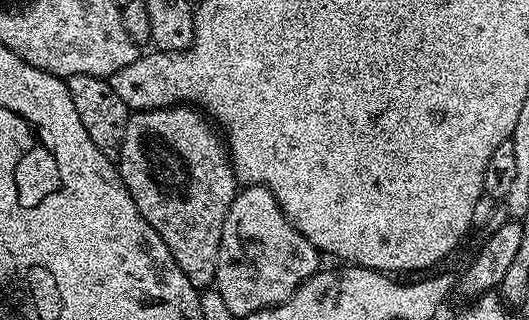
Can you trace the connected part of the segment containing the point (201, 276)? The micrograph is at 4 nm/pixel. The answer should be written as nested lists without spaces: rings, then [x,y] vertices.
[[[192,106],[152,108],[146,112],[134,111],[127,122],[127,130],[123,134],[121,149],[115,153],[115,163],[118,172],[121,173],[123,182],[127,186],[127,190],[131,194],[131,198],[135,202],[135,206],[139,206],[139,214],[143,214],[143,218],[147,218],[151,230],[155,230],[155,234],[159,234],[159,238],[163,238],[167,250],[171,250],[171,258],[175,258],[179,270],[183,270],[183,274],[187,274],[191,286],[195,286],[198,290],[210,287],[217,279],[219,242],[223,234],[223,218],[227,218],[227,210],[239,191],[239,182],[233,175],[233,165],[229,162],[228,147],[223,143],[222,133],[215,127],[214,121]]]

